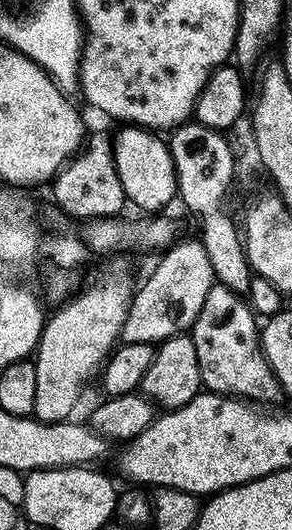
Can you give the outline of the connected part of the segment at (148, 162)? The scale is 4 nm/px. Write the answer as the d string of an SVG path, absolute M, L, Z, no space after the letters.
M124 126L114 136L112 153L118 170L118 182L122 182L125 201L137 204L148 214L156 214L168 203L177 199L175 163L172 160L169 141L163 135L147 128Z

